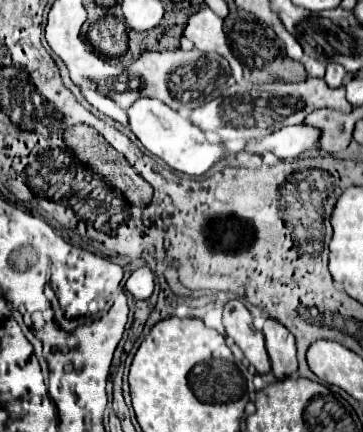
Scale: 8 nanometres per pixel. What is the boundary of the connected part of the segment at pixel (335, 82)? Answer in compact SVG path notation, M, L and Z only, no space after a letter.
M329 63L329 65L327 65L327 73L325 73L323 79L325 79L327 85L331 85L331 87L341 87L345 75L347 75L347 71L345 71L341 65Z

